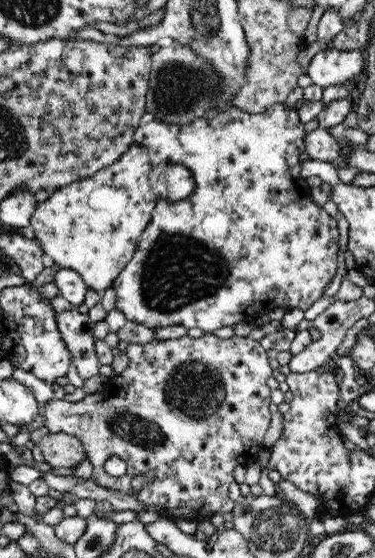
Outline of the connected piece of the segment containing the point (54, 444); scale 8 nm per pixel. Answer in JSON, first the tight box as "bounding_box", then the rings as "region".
{"bounding_box":[38,433,87,468],"region":[[[50,433],[38,445],[45,462],[53,468],[72,468],[87,458],[82,441],[65,433]]]}

